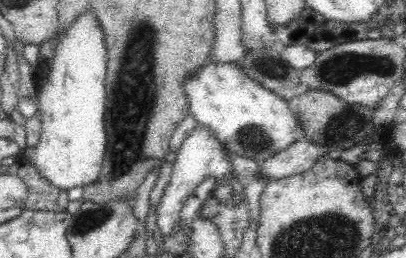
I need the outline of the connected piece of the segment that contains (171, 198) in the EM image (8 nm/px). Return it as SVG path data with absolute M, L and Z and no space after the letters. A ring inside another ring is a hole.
M203 125L194 128L181 143L176 153L171 181L164 189L164 194L157 205L156 225L164 239L171 235L176 223L180 221L179 213L181 213L182 205L189 199L193 190L207 177L223 180L230 175L231 171L231 160L227 155L227 148L217 139L213 130L209 126Z

